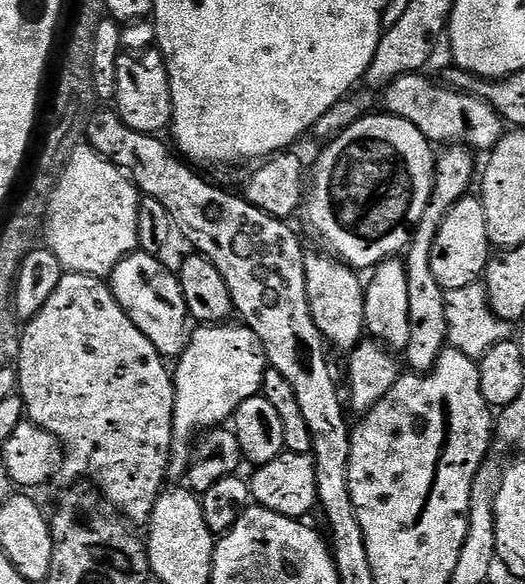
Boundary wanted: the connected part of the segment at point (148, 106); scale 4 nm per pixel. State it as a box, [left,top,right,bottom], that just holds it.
[113,46,174,134]

